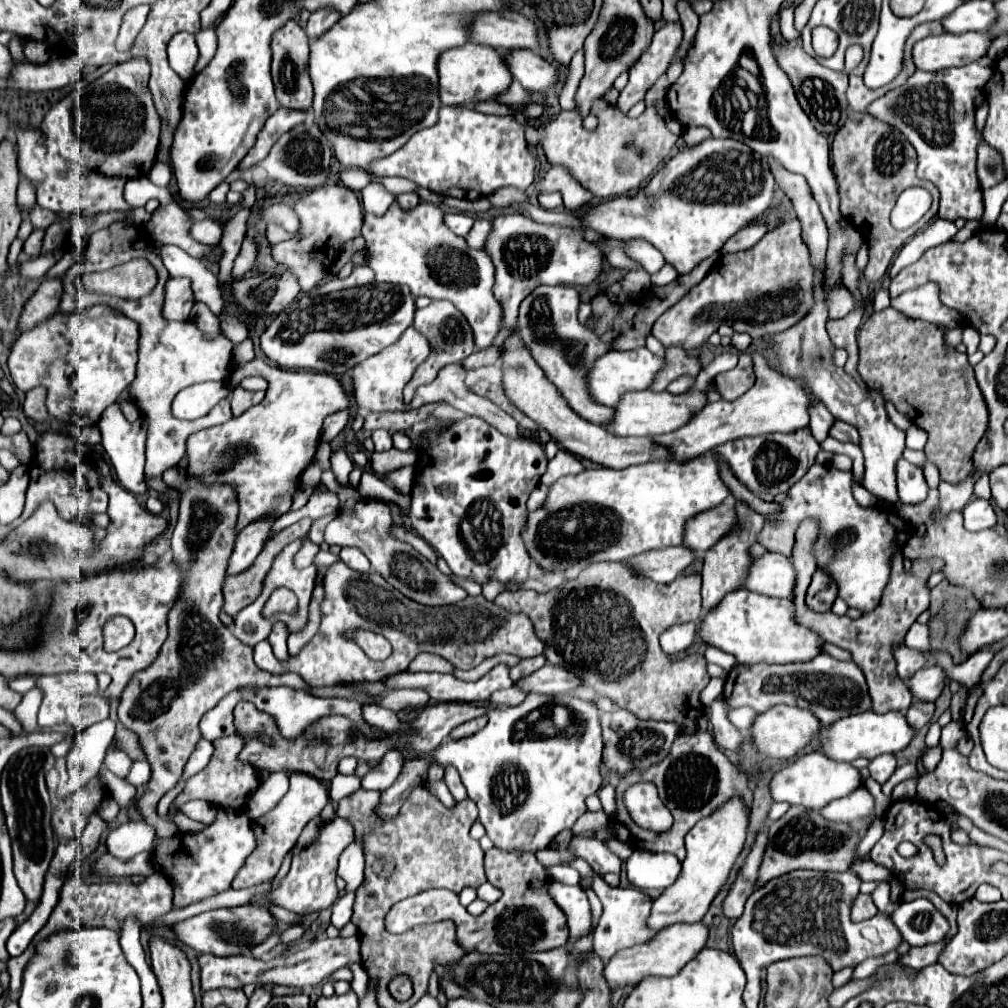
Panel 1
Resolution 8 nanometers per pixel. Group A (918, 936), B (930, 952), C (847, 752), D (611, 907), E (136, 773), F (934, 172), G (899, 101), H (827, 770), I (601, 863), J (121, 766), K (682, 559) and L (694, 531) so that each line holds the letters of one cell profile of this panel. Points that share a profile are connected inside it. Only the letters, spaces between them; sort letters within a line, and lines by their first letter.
A
B
C
D
E
F G
H
I
J
K
L

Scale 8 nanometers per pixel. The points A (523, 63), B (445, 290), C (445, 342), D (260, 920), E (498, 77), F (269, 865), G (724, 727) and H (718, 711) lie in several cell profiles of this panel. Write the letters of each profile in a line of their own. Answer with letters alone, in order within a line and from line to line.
A
B
C
D
E
F
G H

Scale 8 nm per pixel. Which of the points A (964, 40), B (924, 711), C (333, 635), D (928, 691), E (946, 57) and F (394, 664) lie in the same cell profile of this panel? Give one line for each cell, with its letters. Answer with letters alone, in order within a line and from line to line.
A E
B
C F
D

